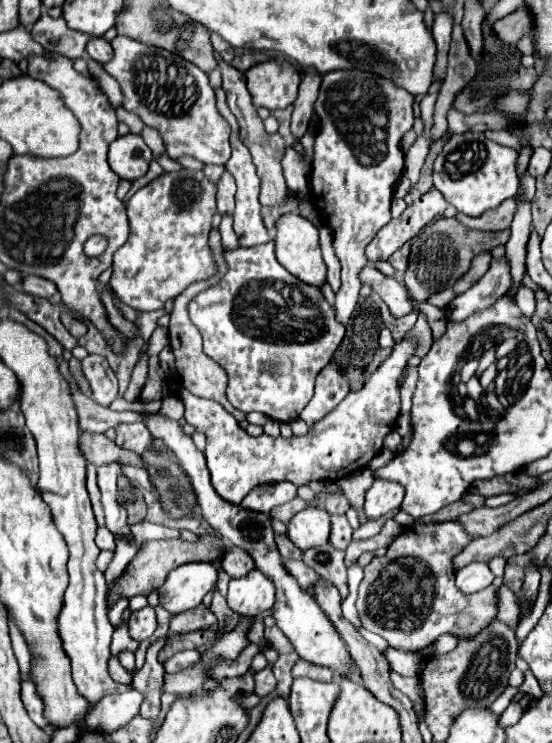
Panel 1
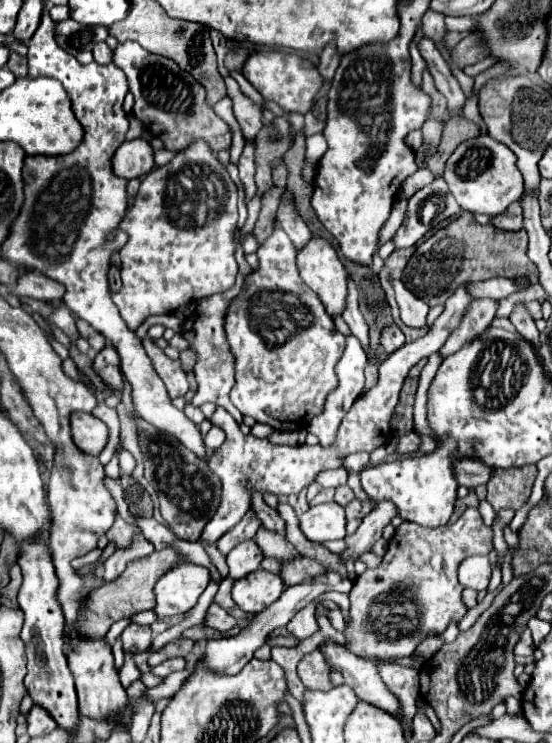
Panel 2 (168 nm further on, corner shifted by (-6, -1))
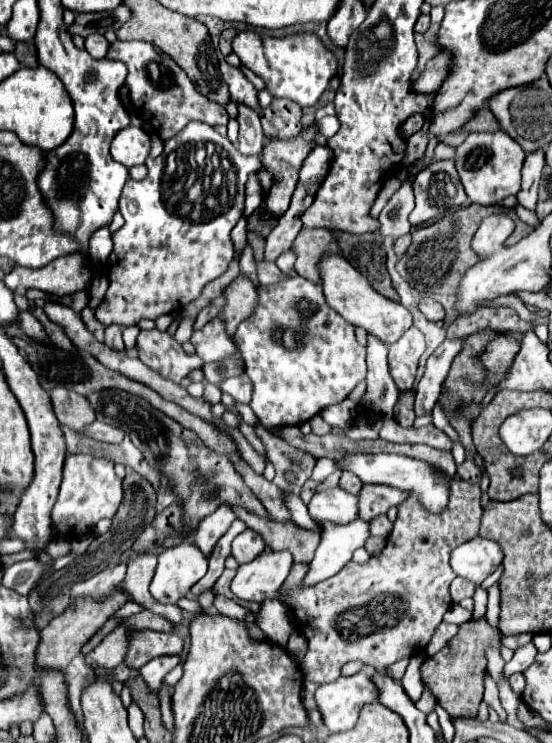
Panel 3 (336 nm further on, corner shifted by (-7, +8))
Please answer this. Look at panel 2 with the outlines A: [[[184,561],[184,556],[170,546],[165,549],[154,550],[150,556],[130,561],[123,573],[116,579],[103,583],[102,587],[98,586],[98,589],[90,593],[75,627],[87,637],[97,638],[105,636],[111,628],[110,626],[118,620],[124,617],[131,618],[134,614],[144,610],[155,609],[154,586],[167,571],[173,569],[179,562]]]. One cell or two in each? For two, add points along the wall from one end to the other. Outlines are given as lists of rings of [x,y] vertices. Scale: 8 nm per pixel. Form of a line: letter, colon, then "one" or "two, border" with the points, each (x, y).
A: one

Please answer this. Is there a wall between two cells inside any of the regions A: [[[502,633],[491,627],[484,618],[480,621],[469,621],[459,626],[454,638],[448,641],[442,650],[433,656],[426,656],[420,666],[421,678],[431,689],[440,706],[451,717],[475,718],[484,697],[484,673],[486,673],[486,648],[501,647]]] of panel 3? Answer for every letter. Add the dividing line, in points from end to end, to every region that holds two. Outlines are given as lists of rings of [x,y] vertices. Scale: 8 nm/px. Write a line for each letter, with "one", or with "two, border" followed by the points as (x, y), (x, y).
A: one

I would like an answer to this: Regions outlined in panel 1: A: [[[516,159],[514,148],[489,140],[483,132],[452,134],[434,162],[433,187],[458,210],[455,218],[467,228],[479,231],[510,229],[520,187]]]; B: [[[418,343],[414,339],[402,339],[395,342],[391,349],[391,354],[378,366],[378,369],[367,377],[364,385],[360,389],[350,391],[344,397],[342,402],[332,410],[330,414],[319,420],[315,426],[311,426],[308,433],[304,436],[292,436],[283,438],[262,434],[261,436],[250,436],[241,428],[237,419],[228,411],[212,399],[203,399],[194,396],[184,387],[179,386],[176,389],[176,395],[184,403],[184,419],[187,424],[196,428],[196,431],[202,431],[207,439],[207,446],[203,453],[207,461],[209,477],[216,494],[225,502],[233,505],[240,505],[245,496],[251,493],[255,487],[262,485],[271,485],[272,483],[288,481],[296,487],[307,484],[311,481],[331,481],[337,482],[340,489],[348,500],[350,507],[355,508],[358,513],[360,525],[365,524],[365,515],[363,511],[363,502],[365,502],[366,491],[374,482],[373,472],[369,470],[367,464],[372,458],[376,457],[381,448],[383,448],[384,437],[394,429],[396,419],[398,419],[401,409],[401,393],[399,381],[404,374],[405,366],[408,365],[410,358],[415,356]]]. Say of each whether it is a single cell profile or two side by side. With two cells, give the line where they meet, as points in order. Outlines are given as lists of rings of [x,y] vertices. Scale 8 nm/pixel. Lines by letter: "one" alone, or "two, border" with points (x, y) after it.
A: two, border (515, 198), (504, 199), (495, 207), (487, 209), (477, 216), (459, 213)
B: two, border (366, 467), (357, 469), (336, 481)

